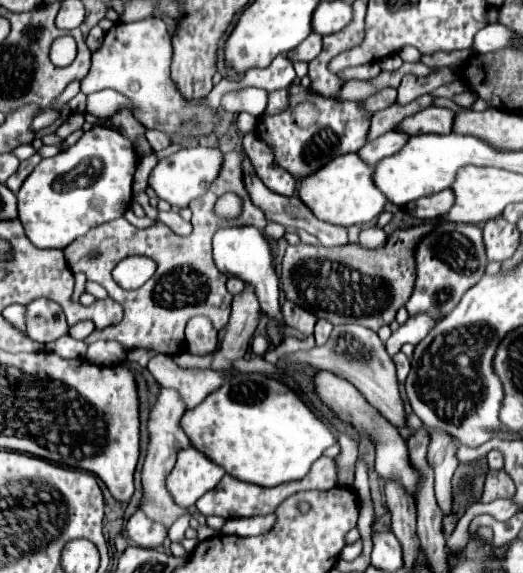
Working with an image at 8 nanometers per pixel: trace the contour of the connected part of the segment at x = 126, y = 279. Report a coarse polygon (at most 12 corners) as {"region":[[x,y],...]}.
{"region":[[126,257],[112,275],[122,289],[142,287],[156,271],[148,257]]}

